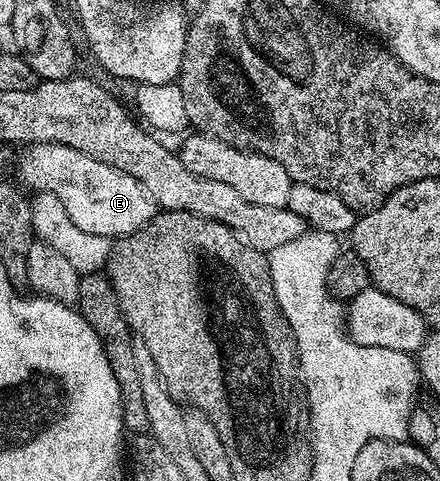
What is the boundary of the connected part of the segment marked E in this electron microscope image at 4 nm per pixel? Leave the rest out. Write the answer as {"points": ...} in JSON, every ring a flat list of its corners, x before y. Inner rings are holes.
{"points":[[40,143,29,145,23,152,24,156,20,160,20,176,23,182,31,189,31,191,46,192,54,194,56,198,60,201,62,206,66,208,66,214,70,215,70,218,74,221,74,226,80,227,86,234,98,234,99,236,106,238,119,238,124,235,136,232,140,228,144,228,145,225,151,223,153,217,157,213,157,205,148,192,145,191,144,187,138,182,137,179,131,178,130,175,124,174,122,171,118,171,116,167,108,166,104,162,98,162,97,159,90,158,89,155,84,154,80,150,74,150,73,147,68,147,65,144,50,144,50,143]]}

